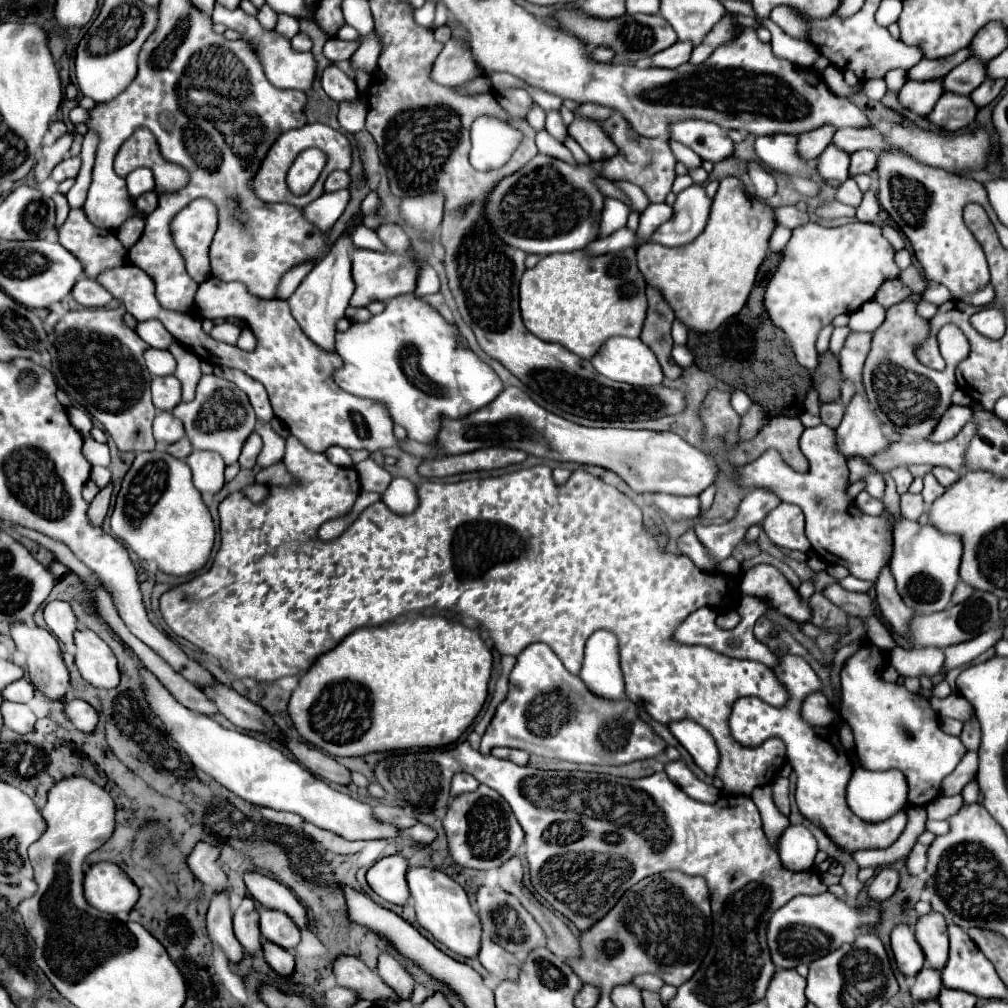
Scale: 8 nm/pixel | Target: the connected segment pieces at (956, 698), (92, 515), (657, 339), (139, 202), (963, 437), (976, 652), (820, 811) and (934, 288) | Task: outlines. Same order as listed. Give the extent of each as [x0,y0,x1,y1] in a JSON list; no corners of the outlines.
[[930,694,972,722],[88,484,112,526],[640,286,682,378],[134,192,158,216],[870,422,978,472],[944,622,1006,672],[729,654,908,852],[922,284,952,306]]

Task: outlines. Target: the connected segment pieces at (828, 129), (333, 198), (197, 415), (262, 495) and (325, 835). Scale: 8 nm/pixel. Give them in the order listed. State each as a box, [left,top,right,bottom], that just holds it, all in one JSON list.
[[798,124,836,158],[302,190,350,232],[172,374,256,466],[244,484,270,502],[302,822,368,854]]

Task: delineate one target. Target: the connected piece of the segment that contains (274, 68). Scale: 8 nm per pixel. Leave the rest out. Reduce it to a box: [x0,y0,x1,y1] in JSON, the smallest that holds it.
[212,4,316,92]

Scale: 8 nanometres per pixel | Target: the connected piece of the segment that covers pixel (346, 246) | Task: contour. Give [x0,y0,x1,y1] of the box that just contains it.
[288,234,354,352]

